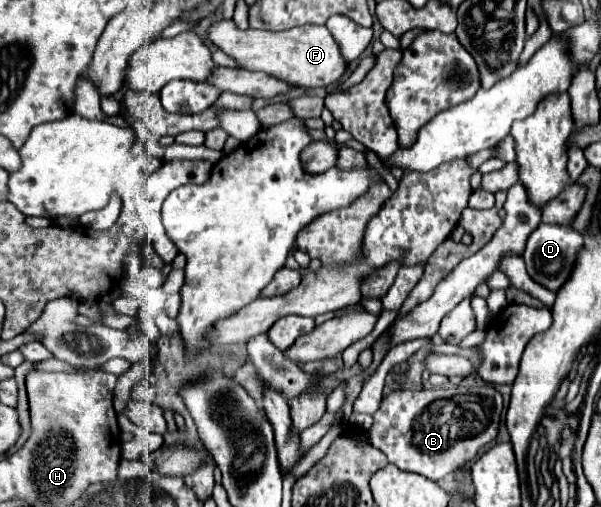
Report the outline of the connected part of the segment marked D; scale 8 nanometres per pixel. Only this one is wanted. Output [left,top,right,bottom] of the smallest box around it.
[526,223,584,291]

